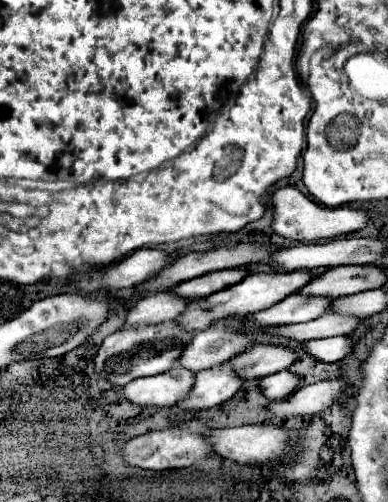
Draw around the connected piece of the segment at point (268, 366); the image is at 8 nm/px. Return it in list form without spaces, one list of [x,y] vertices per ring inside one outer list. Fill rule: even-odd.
[[[254,345],[246,353],[238,353],[228,363],[242,379],[262,379],[266,375],[288,369],[298,359],[294,347],[284,345]]]

